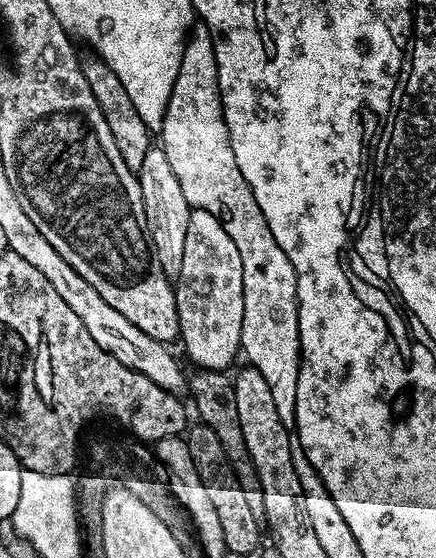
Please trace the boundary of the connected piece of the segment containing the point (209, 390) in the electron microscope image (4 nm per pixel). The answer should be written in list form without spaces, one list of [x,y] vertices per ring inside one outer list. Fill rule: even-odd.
[[[196,368],[195,371],[193,371],[193,376],[192,373],[187,377],[186,380],[186,392],[189,392],[190,395],[192,395],[192,404],[191,407],[194,409],[196,407],[196,412],[198,415],[198,420],[199,423],[205,424],[206,426],[210,426],[210,430],[214,430],[214,434],[218,434],[218,438],[220,441],[222,441],[222,450],[226,450],[226,458],[230,458],[230,466],[234,470],[234,474],[238,478],[238,482],[242,486],[242,491],[245,492],[246,494],[246,502],[250,505],[250,511],[253,512],[256,516],[263,517],[264,514],[264,499],[262,498],[262,486],[258,482],[258,470],[254,470],[254,462],[250,458],[250,450],[246,450],[246,438],[242,438],[242,422],[238,422],[238,398],[236,397],[236,385],[233,383],[231,379],[227,380],[227,375],[225,375],[224,372],[214,372],[210,370],[209,368]]]

